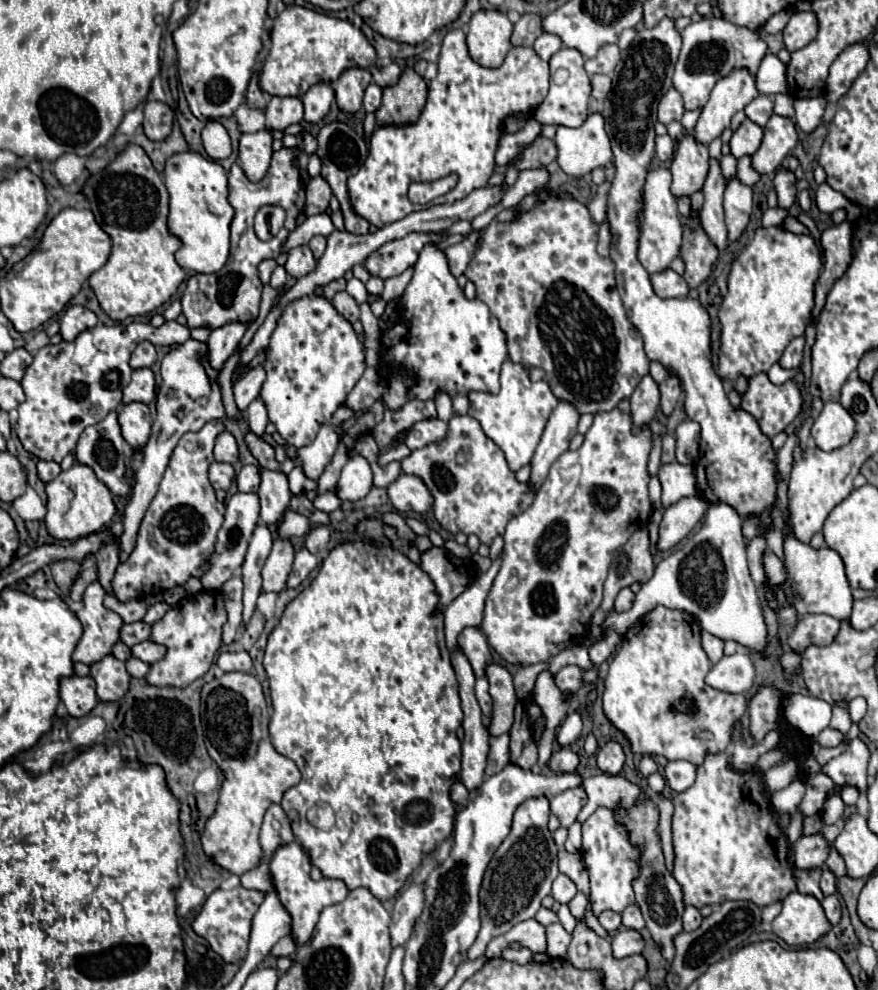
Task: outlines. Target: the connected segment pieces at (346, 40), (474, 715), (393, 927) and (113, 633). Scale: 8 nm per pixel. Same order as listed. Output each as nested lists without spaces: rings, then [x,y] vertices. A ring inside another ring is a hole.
[[[287,5],[269,27],[271,49],[263,61],[259,87],[269,95],[297,97],[307,77],[307,89],[319,81],[335,81],[349,67],[371,67],[377,53],[365,35],[349,21],[317,13],[299,5]]]
[[[457,647],[451,653],[451,663],[453,669],[457,673],[457,681],[459,681],[459,697],[461,697],[461,707],[463,707],[463,729],[465,729],[465,739],[463,739],[463,761],[461,761],[461,781],[465,783],[465,787],[469,791],[477,789],[483,783],[483,771],[485,771],[485,759],[489,755],[489,731],[483,727],[481,723],[481,709],[479,703],[475,699],[475,675],[471,669],[469,659],[465,657],[465,653]]]
[[[409,885],[405,891],[399,893],[393,907],[393,917],[389,925],[391,947],[401,947],[409,941],[413,923],[417,921],[421,911],[423,911],[423,885]]]
[[[93,581],[83,595],[83,607],[77,611],[77,617],[83,625],[83,637],[79,639],[73,661],[95,663],[111,653],[111,647],[119,641],[119,627],[123,619],[103,605],[105,589],[99,581]]]

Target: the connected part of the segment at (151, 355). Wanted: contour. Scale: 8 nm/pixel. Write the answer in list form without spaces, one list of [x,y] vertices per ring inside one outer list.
[[[141,341],[139,345],[137,345],[137,349],[133,351],[133,355],[131,355],[131,367],[133,369],[141,369],[141,367],[151,367],[153,363],[155,363],[155,357],[157,357],[157,353],[155,353],[155,347],[153,347],[153,343],[149,343],[149,341]]]

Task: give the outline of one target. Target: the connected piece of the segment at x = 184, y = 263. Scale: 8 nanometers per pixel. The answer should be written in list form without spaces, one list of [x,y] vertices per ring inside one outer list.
[[[195,151],[175,153],[169,157],[169,161],[165,165],[165,185],[171,195],[169,233],[181,241],[181,247],[175,253],[177,263],[183,269],[189,269],[193,273],[217,273],[229,257],[229,225],[233,219],[233,209],[227,201],[227,173],[225,173],[225,169],[217,161],[205,159],[201,153],[195,153]]]

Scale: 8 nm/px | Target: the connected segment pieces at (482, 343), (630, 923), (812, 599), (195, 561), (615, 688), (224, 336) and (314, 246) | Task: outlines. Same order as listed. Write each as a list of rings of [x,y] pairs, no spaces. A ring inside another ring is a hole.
[[[427,243],[425,249],[421,251],[419,261],[417,261],[415,271],[413,271],[413,279],[411,279],[409,287],[405,289],[405,293],[403,293],[401,299],[399,299],[399,307],[401,307],[401,319],[399,319],[399,323],[395,323],[389,331],[383,333],[381,343],[383,343],[383,361],[387,361],[393,369],[405,369],[405,371],[409,371],[409,373],[415,375],[415,385],[411,387],[409,397],[431,399],[431,397],[435,397],[435,393],[441,391],[441,389],[445,389],[449,395],[455,395],[455,393],[469,393],[471,389],[475,389],[475,391],[487,391],[487,393],[497,393],[497,391],[499,391],[499,371],[501,371],[501,363],[507,359],[505,333],[499,329],[499,321],[495,321],[495,319],[491,317],[491,313],[489,313],[489,309],[487,309],[487,305],[485,305],[483,301],[479,301],[479,299],[467,301],[467,299],[465,299],[463,291],[461,291],[459,285],[457,285],[457,279],[455,279],[455,277],[451,275],[451,271],[449,271],[447,257],[445,257],[443,249],[441,249],[437,243]]]
[[[629,905],[625,911],[623,911],[623,925],[629,927],[629,929],[635,929],[635,931],[641,931],[645,927],[645,921],[643,921],[643,915],[639,911],[637,905]]]
[[[785,527],[783,533],[785,533],[785,567],[789,573],[789,581],[793,581],[793,583],[787,589],[783,587],[777,593],[773,593],[765,585],[765,597],[767,597],[769,605],[773,609],[777,609],[779,605],[785,605],[787,601],[791,601],[795,605],[795,609],[799,611],[799,615],[827,613],[835,619],[849,619],[851,609],[853,609],[853,593],[851,593],[851,585],[847,581],[845,565],[843,565],[839,553],[829,547],[811,549],[809,545],[797,541],[791,535],[789,527]],[[783,591],[785,591],[785,597],[783,597]]]
[[[209,421],[205,423],[203,429],[195,433],[185,433],[175,447],[171,461],[167,465],[167,471],[159,483],[159,489],[141,521],[139,535],[137,535],[137,545],[127,557],[127,561],[120,563],[115,571],[112,580],[112,589],[114,595],[121,602],[129,599],[145,599],[149,595],[157,595],[175,587],[183,585],[189,577],[199,577],[205,569],[205,559],[211,555],[211,545],[215,545],[217,531],[221,529],[223,523],[223,509],[225,505],[217,501],[215,491],[207,479],[207,469],[209,463],[213,461],[213,443],[215,437],[225,429],[223,421]]]
[[[659,605],[651,613],[641,617],[623,635],[623,643],[609,665],[603,691],[603,709],[607,713],[607,719],[627,737],[631,751],[637,755],[663,755],[669,761],[687,759],[695,765],[701,765],[707,755],[727,751],[729,743],[733,741],[735,723],[739,723],[741,715],[745,713],[743,695],[715,691],[705,683],[709,669],[711,661],[701,647],[699,621],[685,611],[673,611]],[[701,731],[707,731],[709,737],[699,737]]]
[[[231,321],[223,327],[217,327],[209,335],[209,363],[219,369],[235,351],[239,341],[243,339],[249,323],[247,321]]]
[[[315,235],[311,241],[309,241],[309,247],[315,255],[315,259],[321,259],[323,251],[325,251],[325,245],[327,245],[327,237],[325,235]]]

